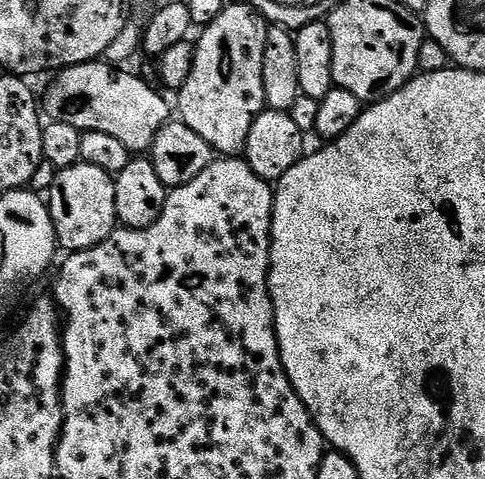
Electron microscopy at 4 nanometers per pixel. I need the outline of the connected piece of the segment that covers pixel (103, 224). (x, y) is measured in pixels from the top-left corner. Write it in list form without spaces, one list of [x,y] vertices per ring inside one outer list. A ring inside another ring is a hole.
[[[78,162],[76,166],[67,168],[66,170],[56,171],[53,175],[53,187],[47,192],[47,205],[49,208],[49,215],[53,217],[53,223],[57,229],[57,240],[62,247],[66,246],[66,251],[72,252],[75,250],[86,250],[87,248],[95,248],[103,240],[107,240],[107,236],[111,236],[114,230],[118,229],[119,223],[117,221],[117,213],[115,212],[115,178],[114,175],[103,172],[103,168],[95,168],[86,162]]]

